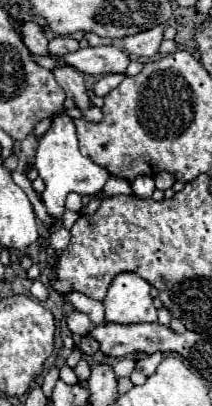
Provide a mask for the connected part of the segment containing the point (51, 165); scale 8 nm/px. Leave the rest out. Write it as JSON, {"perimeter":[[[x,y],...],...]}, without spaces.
{"perimeter":[[[57,113],[53,117],[53,125],[51,129],[41,137],[39,147],[37,147],[37,155],[35,155],[35,169],[39,171],[39,177],[45,183],[45,191],[41,193],[41,201],[49,213],[49,217],[53,217],[53,225],[49,227],[49,233],[55,233],[57,229],[63,227],[63,213],[65,213],[65,197],[75,191],[81,195],[94,195],[103,189],[105,181],[109,179],[109,173],[95,165],[91,159],[83,157],[79,153],[77,147],[77,133],[75,133],[75,125],[71,123],[71,117]]]}

